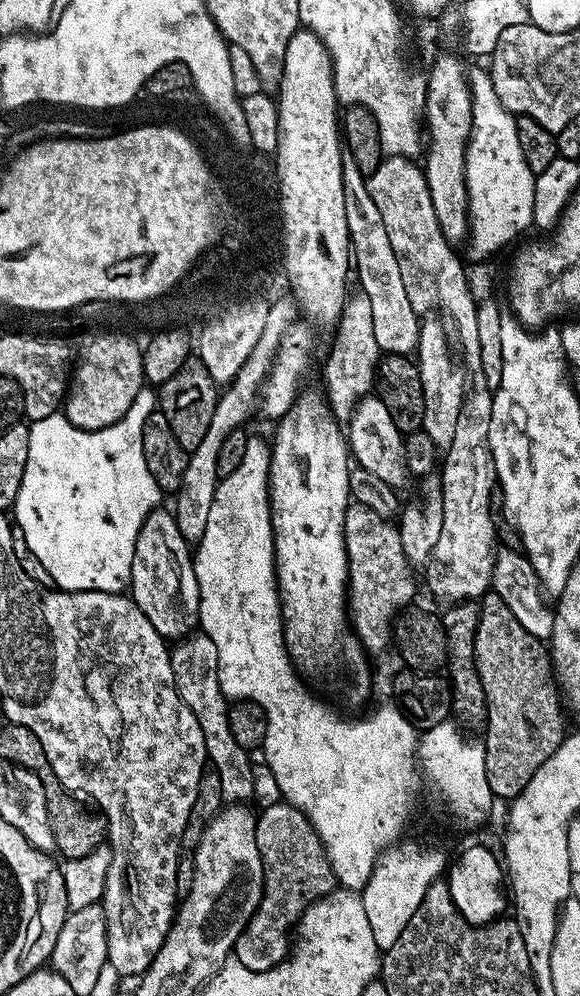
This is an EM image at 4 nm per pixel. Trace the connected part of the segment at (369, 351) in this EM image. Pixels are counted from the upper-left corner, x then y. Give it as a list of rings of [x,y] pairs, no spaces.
[[[363,294],[349,295],[338,321],[340,329],[336,332],[336,346],[324,366],[323,395],[328,401],[333,416],[344,422],[355,410],[357,402],[373,391],[372,383],[378,380],[378,369],[382,359],[377,339],[373,331],[373,311],[370,298]]]

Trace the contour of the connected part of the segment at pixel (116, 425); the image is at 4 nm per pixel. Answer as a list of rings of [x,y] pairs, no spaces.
[[[145,386],[140,389],[138,398],[130,406],[128,413],[118,422],[114,422],[105,428],[99,428],[91,432],[74,426],[64,416],[63,411],[57,410],[41,420],[31,421],[28,433],[30,434],[30,450],[26,454],[26,470],[22,474],[22,486],[18,486],[18,498],[14,509],[14,524],[24,535],[24,544],[28,552],[48,571],[48,576],[53,580],[51,583],[62,592],[119,592],[123,593],[132,582],[132,563],[134,562],[134,550],[138,530],[142,530],[142,522],[161,503],[162,493],[158,482],[154,482],[154,474],[150,474],[150,466],[146,466],[146,458],[142,454],[142,442],[140,436],[144,433],[144,426],[147,424],[150,414],[157,411],[158,396],[151,387]]]

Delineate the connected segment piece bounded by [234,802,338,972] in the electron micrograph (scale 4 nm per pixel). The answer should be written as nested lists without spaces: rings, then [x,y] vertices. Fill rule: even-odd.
[[[287,802],[272,804],[256,818],[256,841],[264,855],[264,893],[250,922],[236,939],[234,958],[246,970],[265,972],[277,968],[290,955],[290,933],[300,922],[300,915],[316,900],[337,887],[328,851],[307,813]]]

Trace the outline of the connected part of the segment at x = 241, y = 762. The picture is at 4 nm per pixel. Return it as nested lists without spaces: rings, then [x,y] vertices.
[[[192,634],[175,641],[170,655],[176,689],[182,702],[190,706],[190,714],[198,718],[198,726],[202,726],[202,738],[206,742],[210,768],[218,782],[222,782],[225,801],[251,801],[251,796],[256,792],[256,776],[248,761],[249,749],[238,746],[238,742],[234,742],[234,734],[230,734],[230,704],[222,694],[222,686],[218,686],[218,646],[214,646],[214,642],[210,642],[206,635]]]

